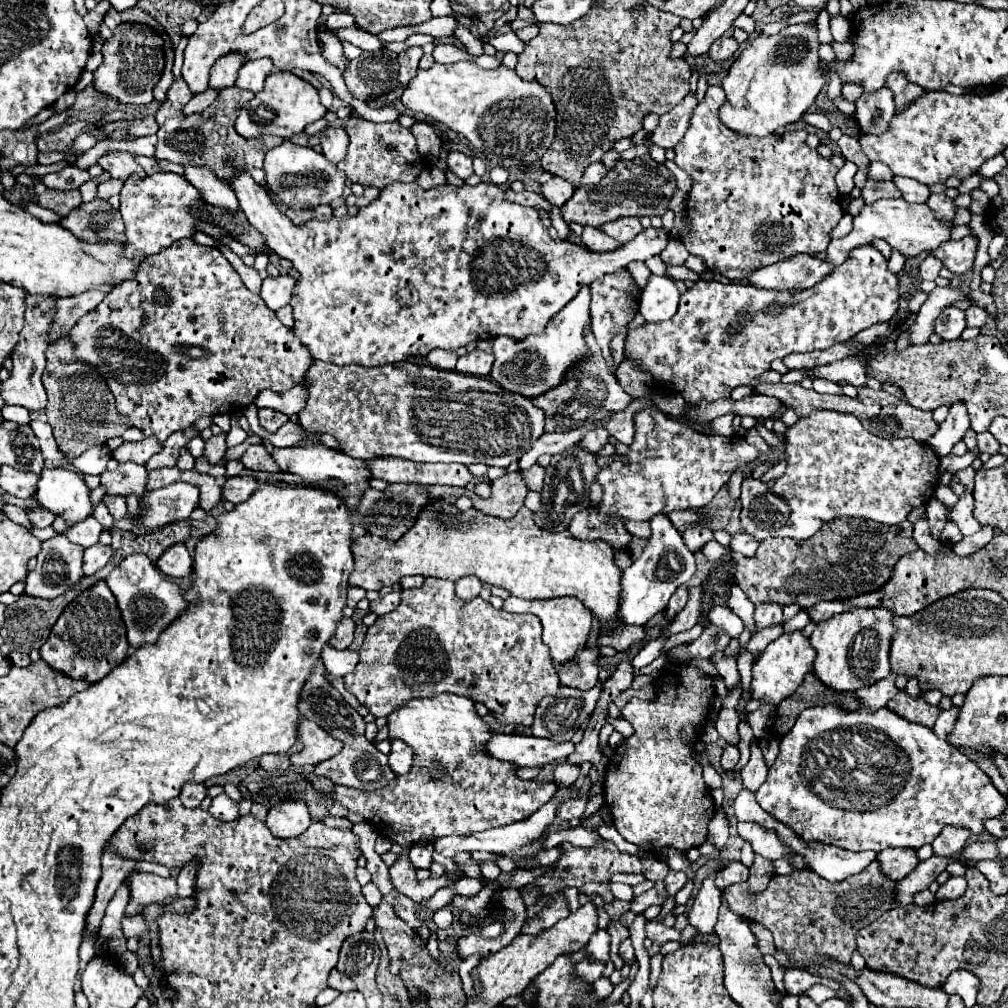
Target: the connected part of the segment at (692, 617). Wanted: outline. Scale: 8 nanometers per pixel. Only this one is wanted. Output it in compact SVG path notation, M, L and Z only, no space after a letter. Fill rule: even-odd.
M695 586L691 588L691 596L689 596L689 602L685 604L685 608L675 616L673 624L669 626L669 630L665 634L677 634L677 632L683 632L683 630L689 630L697 624L697 618L701 614L701 588Z

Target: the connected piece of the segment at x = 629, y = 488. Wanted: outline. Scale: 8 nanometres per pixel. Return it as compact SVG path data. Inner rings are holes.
M645 406L645 410L639 410L633 418L635 422L635 440L629 446L629 452L623 454L619 460L607 464L595 480L603 486L603 500L599 506L601 520L605 516L613 516L613 520L649 520L651 516L663 512L669 514L673 510L697 510L707 506L713 496L721 490L721 486L727 484L729 476L741 468L743 464L759 458L759 450L745 442L745 436L731 434L731 436L719 436L719 434L705 434L695 430L693 426L679 422L675 418L669 418L663 414L657 406Z

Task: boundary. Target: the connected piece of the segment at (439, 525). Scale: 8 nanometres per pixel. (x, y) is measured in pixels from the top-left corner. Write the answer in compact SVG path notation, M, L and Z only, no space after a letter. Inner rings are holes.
M437 498L433 506L425 506L421 510L417 522L411 530L407 530L397 542L389 542L385 538L377 538L371 534L365 534L353 542L353 556L355 556L355 570L351 572L349 584L361 586L365 590L381 590L383 586L393 586L401 580L401 576L433 576L433 578L445 578L451 582L457 582L463 576L475 574L481 578L481 582L487 582L491 586L501 586L509 590L513 596L525 598L525 600L537 600L537 598L557 598L557 596L575 596L581 602L585 602L587 608L591 608L595 620L601 622L613 622L613 614L617 614L617 602L621 596L621 574L623 570L615 562L615 550L607 542L581 542L579 538L569 536L569 530L565 532L549 532L539 528L527 512L521 512L519 518L497 518L487 516L475 508L469 508L465 512L459 512L455 502L451 498Z

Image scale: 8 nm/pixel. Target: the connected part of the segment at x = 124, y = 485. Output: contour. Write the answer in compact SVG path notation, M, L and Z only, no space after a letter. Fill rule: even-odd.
M125 462L119 464L119 468L115 472L105 470L101 474L101 484L107 486L107 494L119 494L119 496L137 496L137 500L141 502L141 498L145 498L145 494L149 494L147 490L147 468L145 466L137 466L133 462Z

